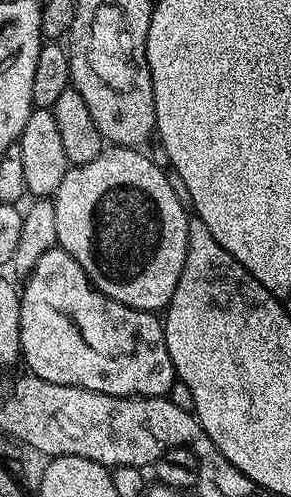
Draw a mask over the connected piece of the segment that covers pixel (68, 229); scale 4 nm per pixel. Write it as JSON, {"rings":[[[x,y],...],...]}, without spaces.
{"rings":[[[107,147],[103,152],[84,165],[71,165],[68,168],[65,179],[61,179],[61,187],[53,194],[55,210],[57,211],[57,245],[64,249],[77,263],[81,263],[81,271],[89,278],[92,285],[107,297],[119,301],[122,305],[128,305],[134,309],[143,309],[146,313],[166,310],[167,304],[173,299],[173,291],[177,291],[177,283],[181,279],[181,271],[185,267],[187,258],[187,223],[189,220],[189,209],[181,196],[180,190],[171,186],[172,178],[162,173],[149,158],[135,147]]]}

